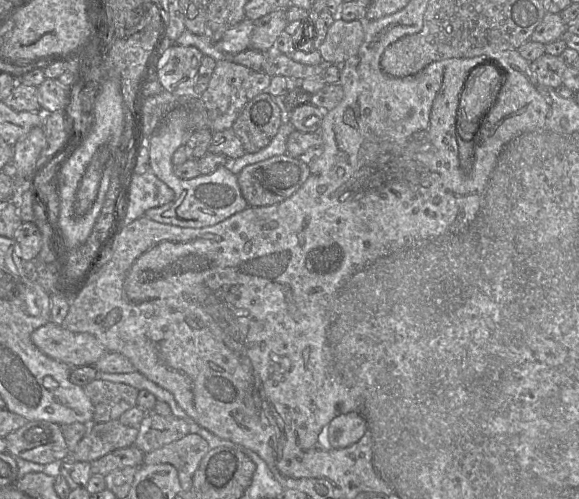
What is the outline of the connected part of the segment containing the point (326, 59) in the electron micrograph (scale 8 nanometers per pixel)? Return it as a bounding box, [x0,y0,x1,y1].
[318,18,365,66]

